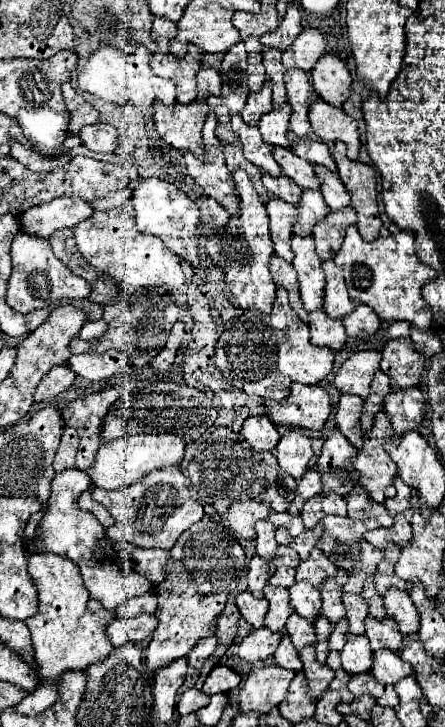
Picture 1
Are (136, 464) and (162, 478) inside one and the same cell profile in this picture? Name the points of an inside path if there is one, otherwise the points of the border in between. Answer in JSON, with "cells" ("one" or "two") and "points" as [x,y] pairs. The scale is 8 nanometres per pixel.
{"cells":"two","points":[[96,486],[108,490],[122,489],[157,469],[169,467],[169,465],[180,465]]}

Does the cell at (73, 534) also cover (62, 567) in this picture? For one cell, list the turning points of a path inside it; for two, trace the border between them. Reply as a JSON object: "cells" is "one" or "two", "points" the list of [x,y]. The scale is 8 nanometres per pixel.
{"cells":"two","points":[[28,554],[54,553],[58,555],[61,553],[62,556],[71,559],[81,572],[85,587],[89,590],[90,598]]}

